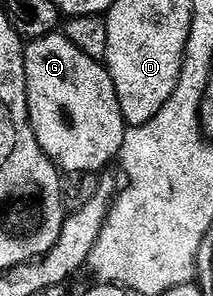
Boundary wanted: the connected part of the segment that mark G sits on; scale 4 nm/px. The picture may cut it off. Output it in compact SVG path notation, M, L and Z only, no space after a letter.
M58 31L50 32L40 40L30 41L23 57L27 75L27 116L31 119L31 129L41 150L64 173L102 173L106 169L103 167L118 157L125 131L113 78L106 67L100 61L81 54L81 50L77 50L77 46L73 46L73 42L66 40Z

